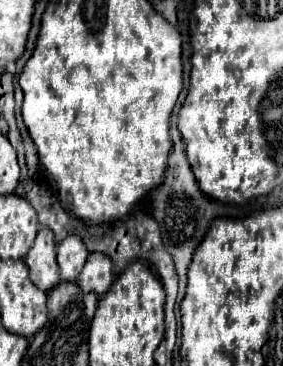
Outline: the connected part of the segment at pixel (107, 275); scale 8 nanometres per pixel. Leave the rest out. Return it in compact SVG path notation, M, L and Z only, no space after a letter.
M93 253L87 259L85 269L81 271L77 285L83 289L83 293L97 293L99 297L105 295L105 291L113 283L113 273L111 273L111 261L109 257L103 257L101 253Z

